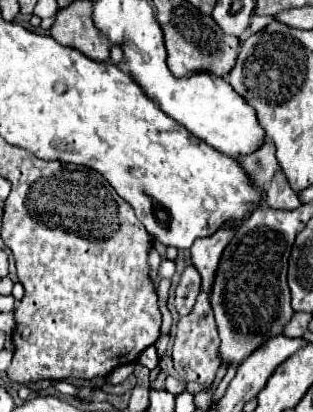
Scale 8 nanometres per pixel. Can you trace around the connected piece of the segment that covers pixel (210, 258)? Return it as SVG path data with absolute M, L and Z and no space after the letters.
M219 229L217 235L197 239L195 245L191 247L191 261L201 275L201 289L207 291L207 293L213 287L213 279L215 279L215 273L217 273L221 253L227 247L227 243L231 241L231 237L233 237L233 229L231 231Z

